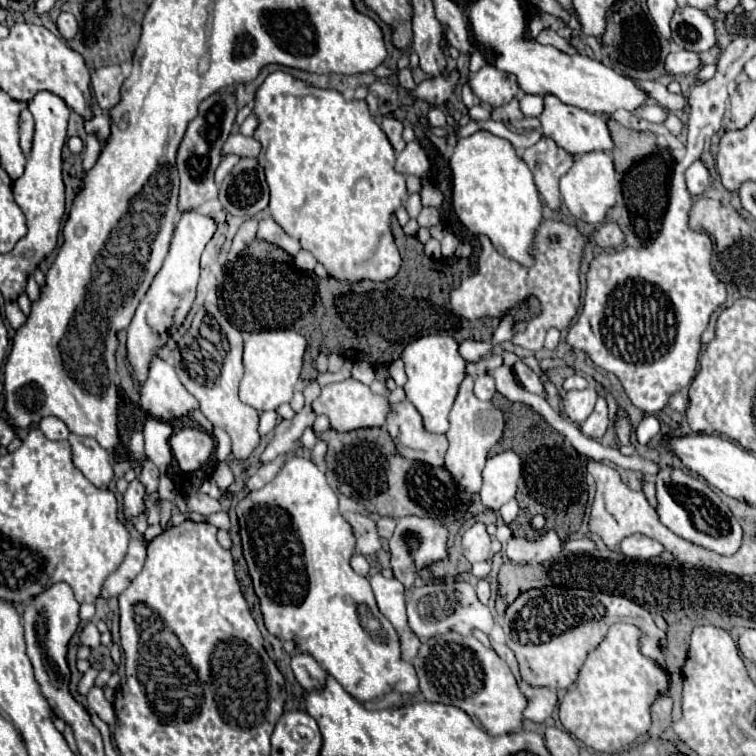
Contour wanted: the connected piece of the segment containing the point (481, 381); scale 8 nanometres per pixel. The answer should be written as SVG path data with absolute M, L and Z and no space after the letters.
M483 374L483 376L477 376L475 380L475 396L479 400L491 400L495 394L495 382L489 374Z

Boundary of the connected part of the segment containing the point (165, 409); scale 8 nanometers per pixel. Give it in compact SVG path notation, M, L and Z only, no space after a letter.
M159 356L153 358L145 386L139 390L141 406L157 420L177 420L199 408L197 400L185 390L173 366Z

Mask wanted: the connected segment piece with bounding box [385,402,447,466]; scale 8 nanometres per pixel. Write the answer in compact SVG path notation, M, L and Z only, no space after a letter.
M411 402L391 404L391 414L385 428L391 434L401 456L431 466L443 466L447 438L443 434L427 432L421 414Z

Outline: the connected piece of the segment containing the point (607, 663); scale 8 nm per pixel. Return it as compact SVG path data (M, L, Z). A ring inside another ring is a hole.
M625 622L609 628L607 636L591 652L579 670L577 684L567 690L559 704L559 720L569 734L595 752L615 754L651 728L651 706L669 690L669 674L639 650L643 632Z

